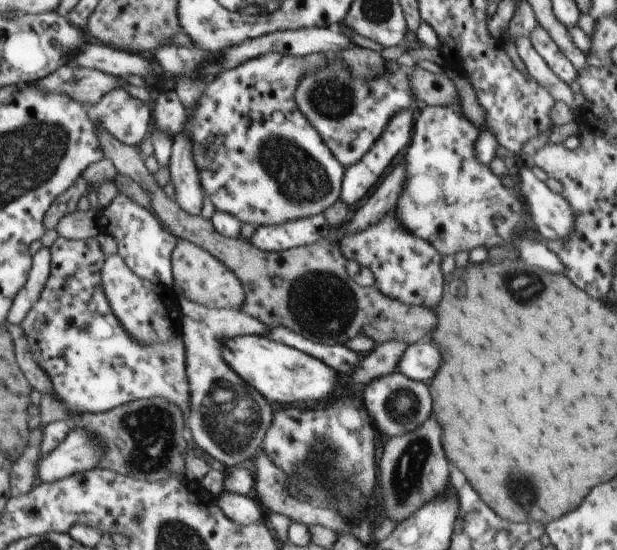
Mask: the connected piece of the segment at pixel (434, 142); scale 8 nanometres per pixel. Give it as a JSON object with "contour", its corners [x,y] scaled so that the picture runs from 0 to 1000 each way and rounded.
{"contour":[[[746,184],[729,193],[684,193],[669,231],[655,284],[655,345],[639,384],[661,422],[700,444],[716,469],[768,451],[823,445],[840,455],[853,480],[917,498],[911,473],[888,447],[859,433],[859,416],[846,398],[849,371],[836,349],[820,342],[791,300],[771,295],[768,258],[780,236],[749,207]]]}

